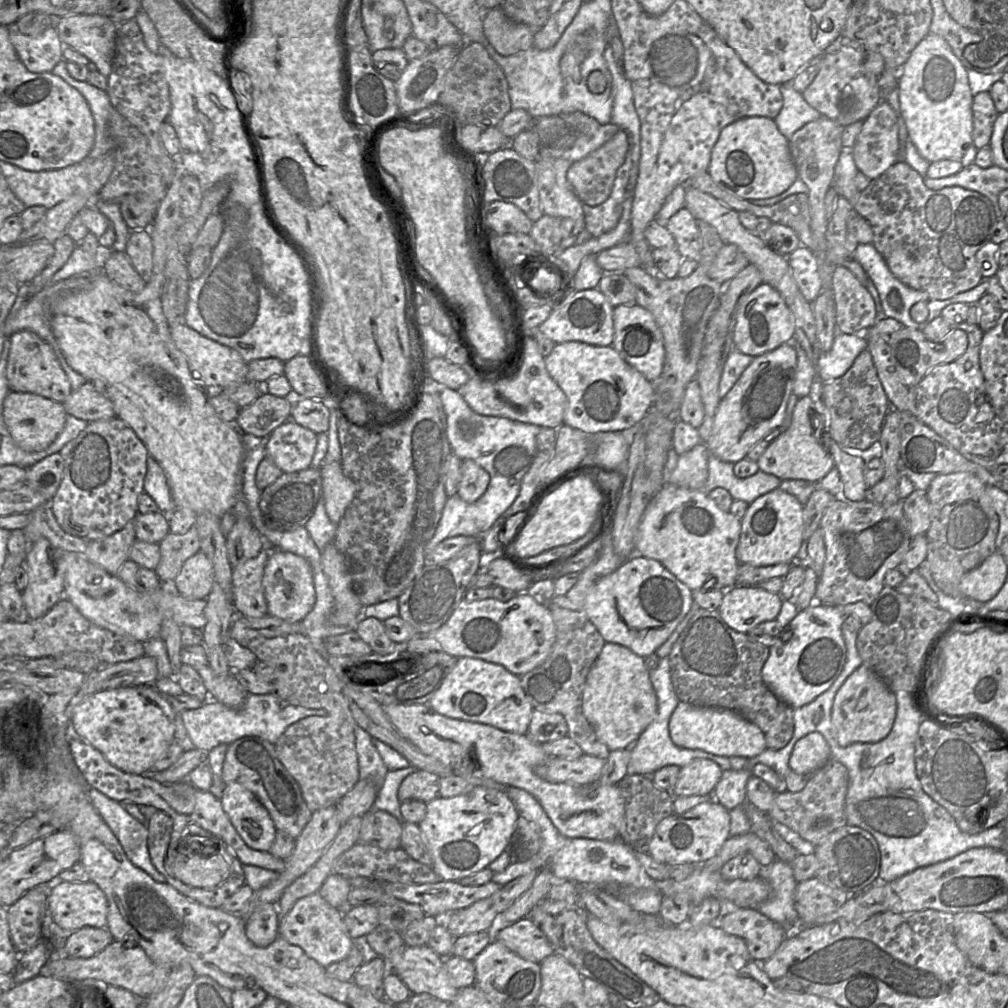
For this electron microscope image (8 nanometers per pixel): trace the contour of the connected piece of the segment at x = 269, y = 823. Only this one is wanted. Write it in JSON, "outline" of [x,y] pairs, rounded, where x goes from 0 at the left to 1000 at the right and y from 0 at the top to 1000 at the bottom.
{"outline":[[[239,778],[223,779],[219,798],[230,818],[250,842],[267,845],[275,822],[264,802]]]}

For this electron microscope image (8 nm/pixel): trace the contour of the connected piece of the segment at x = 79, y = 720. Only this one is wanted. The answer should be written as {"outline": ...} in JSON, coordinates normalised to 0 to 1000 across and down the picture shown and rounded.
{"outline":[[[137,680],[97,686],[84,693],[72,706],[71,726],[100,746],[108,757],[122,766],[146,768],[173,734],[174,710],[170,698],[151,681]]]}

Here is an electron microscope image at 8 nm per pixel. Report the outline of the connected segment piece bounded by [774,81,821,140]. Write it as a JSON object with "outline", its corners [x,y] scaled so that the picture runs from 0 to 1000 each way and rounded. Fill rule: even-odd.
{"outline":[[[785,80],[776,82],[774,90],[777,106],[768,120],[773,130],[783,139],[798,124],[813,117],[814,112],[801,102],[797,92],[791,91]]]}

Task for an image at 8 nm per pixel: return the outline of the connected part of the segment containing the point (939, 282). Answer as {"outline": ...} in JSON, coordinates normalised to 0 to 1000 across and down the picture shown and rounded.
{"outline":[[[891,160],[872,176],[864,179],[861,186],[852,191],[847,208],[864,223],[866,243],[877,257],[890,246],[901,247],[909,260],[913,288],[921,291],[924,297],[939,298],[974,280],[968,251],[982,239],[989,216],[982,198],[971,190],[951,185],[933,188],[921,188],[917,184],[916,175],[897,160]]]}

